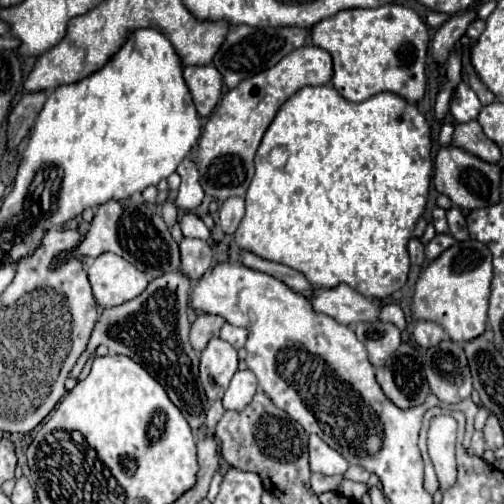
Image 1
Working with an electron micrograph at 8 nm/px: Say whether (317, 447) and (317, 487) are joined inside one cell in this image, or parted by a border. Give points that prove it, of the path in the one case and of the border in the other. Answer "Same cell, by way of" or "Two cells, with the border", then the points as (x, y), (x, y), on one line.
Two cells, with the border (310, 473), (318, 472), (323, 473), (327, 476), (343, 476)

